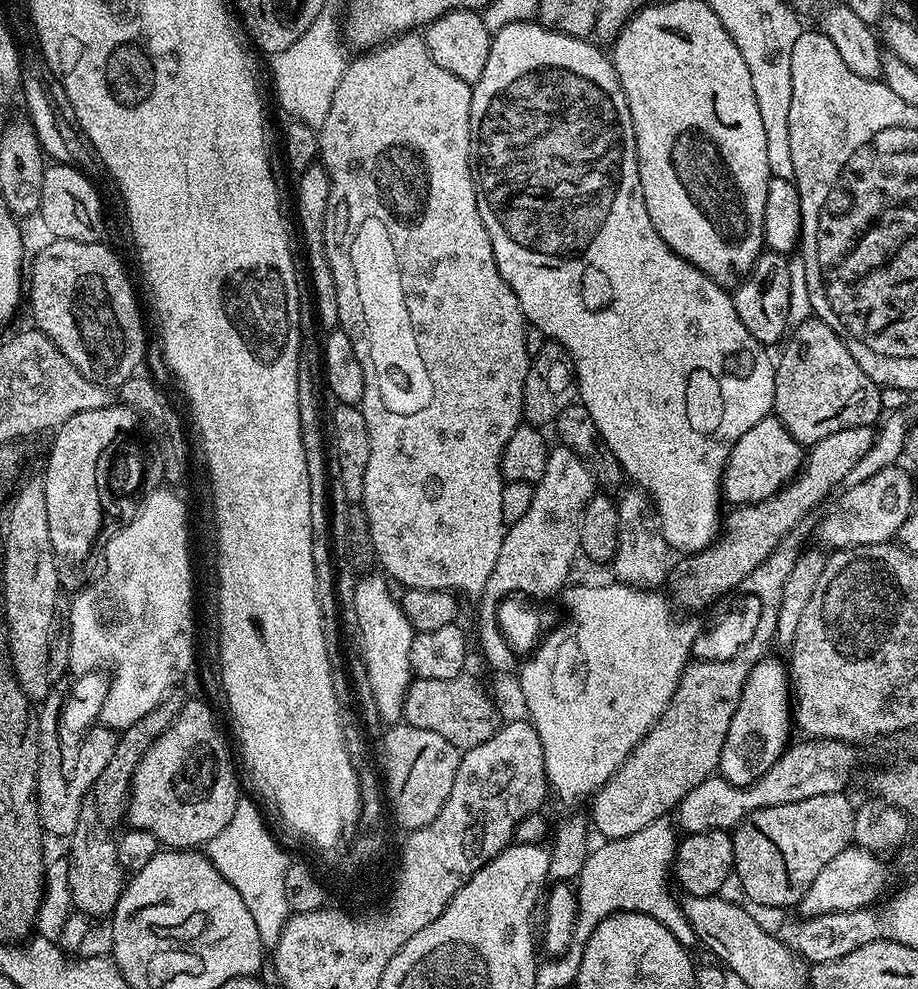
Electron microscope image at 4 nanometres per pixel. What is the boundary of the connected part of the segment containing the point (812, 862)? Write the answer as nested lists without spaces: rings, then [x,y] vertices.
[[[844,792],[818,794],[818,798],[802,798],[802,802],[786,802],[786,806],[766,806],[745,816],[731,833],[734,846],[734,874],[740,879],[745,897],[751,903],[774,906],[785,910],[795,909],[800,899],[814,886],[814,878],[830,858],[842,854],[852,843],[856,809]]]

